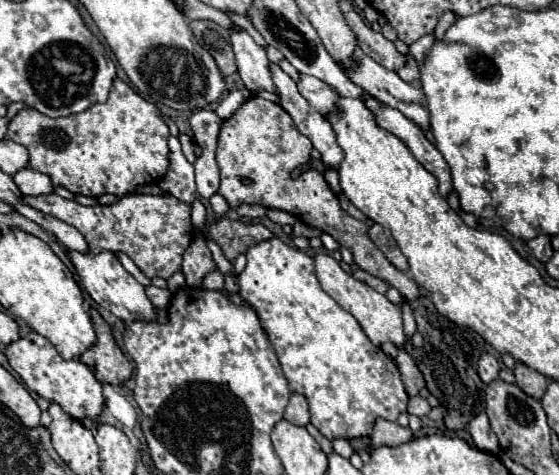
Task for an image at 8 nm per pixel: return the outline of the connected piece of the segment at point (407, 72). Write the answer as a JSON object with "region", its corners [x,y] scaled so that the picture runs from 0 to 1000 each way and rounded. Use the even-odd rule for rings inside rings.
{"region":[[[732,120],[728,137],[725,137],[721,145],[714,145],[710,158],[714,158],[721,171],[728,171],[728,175],[746,175],[746,171],[750,171],[750,141],[746,141],[742,124]]]}

